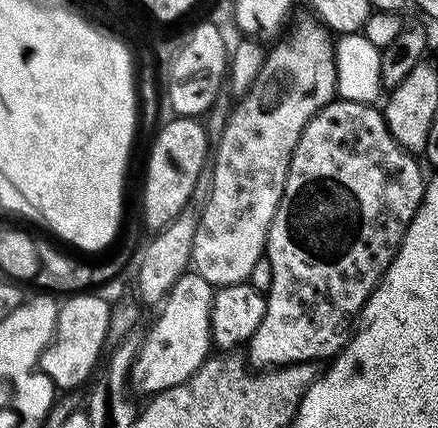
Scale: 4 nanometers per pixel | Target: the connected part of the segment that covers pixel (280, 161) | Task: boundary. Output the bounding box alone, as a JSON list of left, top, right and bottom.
[190,16,336,288]

